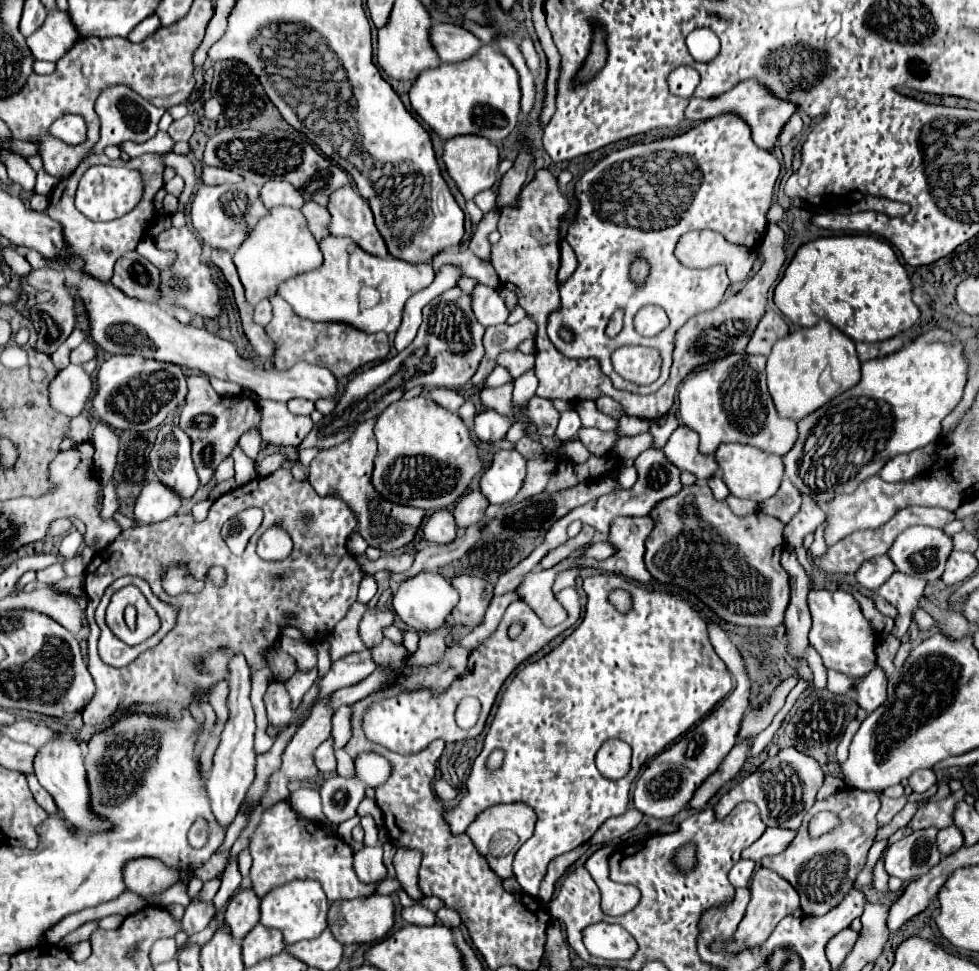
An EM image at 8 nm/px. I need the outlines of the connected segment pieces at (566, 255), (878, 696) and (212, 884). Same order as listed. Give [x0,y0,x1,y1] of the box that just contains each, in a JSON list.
[[558,239,577,283],[854,665,886,713],[196,877,220,901]]

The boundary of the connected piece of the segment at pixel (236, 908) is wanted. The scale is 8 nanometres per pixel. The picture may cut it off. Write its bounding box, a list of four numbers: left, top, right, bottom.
[224,889,260,941]

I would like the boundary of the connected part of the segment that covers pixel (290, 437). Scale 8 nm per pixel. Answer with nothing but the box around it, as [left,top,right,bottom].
[258,401,314,447]

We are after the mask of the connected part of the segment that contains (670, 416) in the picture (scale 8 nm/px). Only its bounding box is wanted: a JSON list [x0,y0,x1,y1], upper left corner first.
[648,413,678,449]

